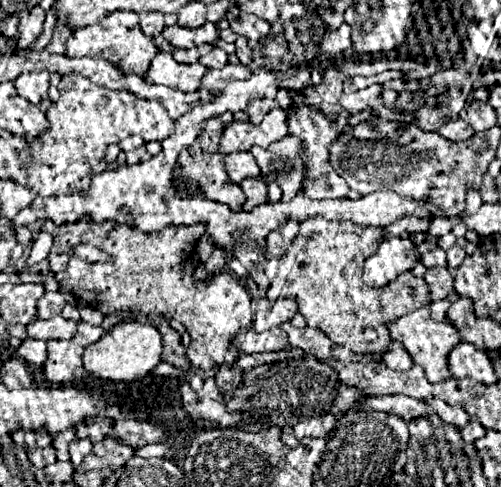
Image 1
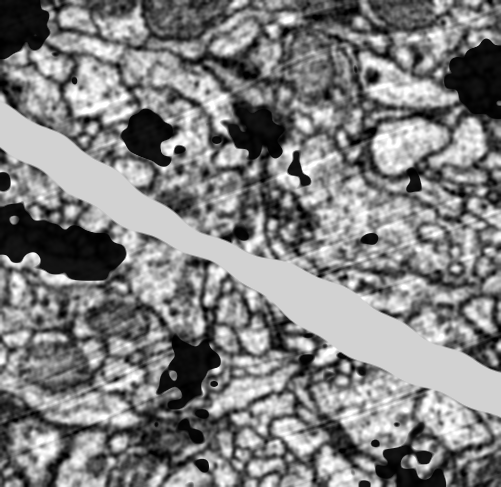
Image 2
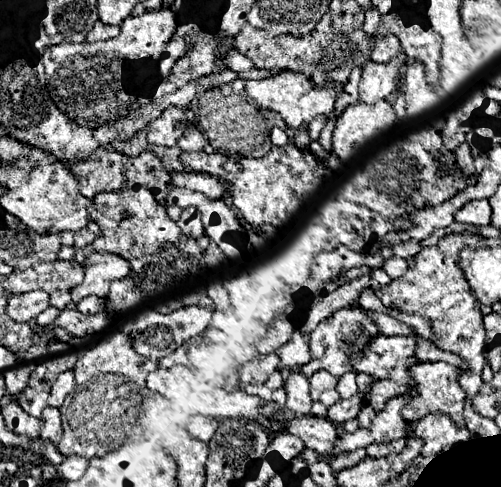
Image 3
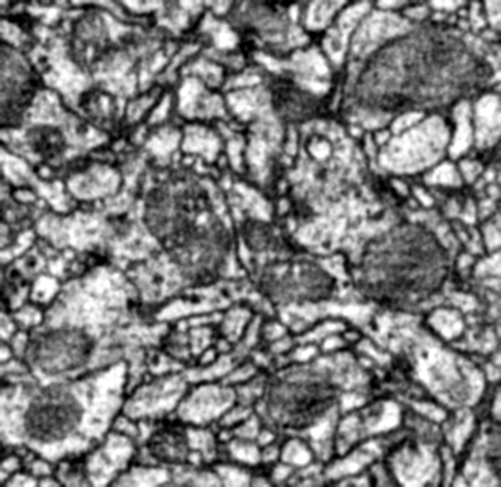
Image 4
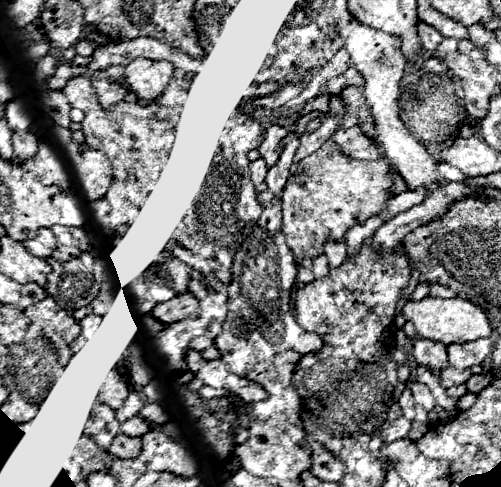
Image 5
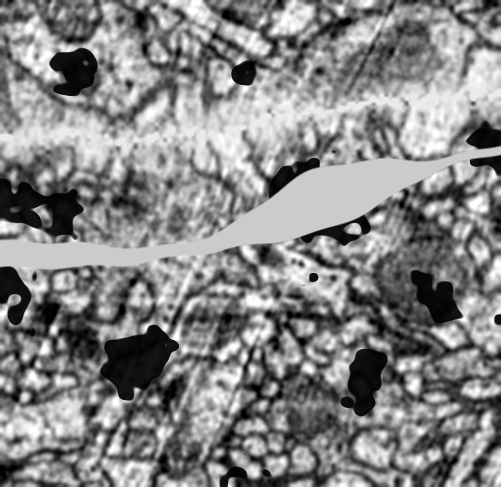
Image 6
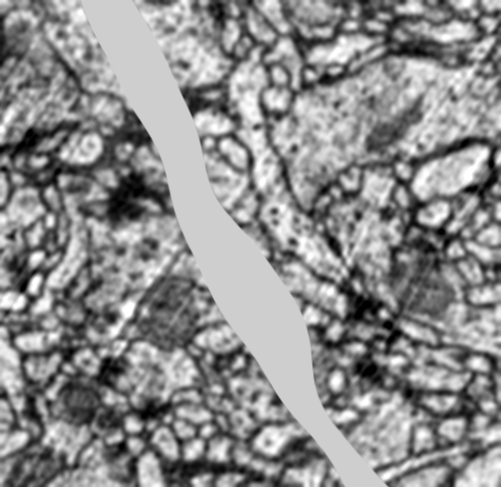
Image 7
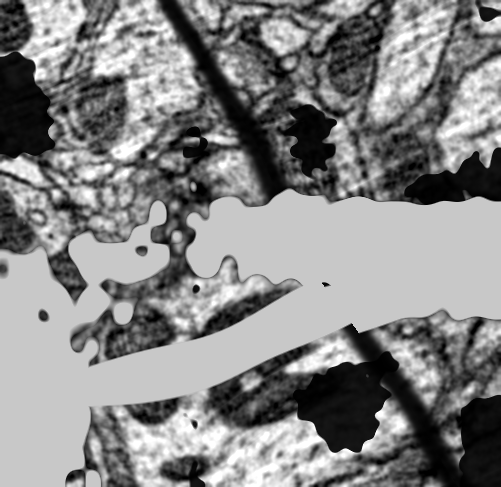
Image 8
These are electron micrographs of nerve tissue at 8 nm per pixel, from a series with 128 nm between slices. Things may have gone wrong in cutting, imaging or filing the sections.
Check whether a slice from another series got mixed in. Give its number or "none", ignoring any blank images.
8

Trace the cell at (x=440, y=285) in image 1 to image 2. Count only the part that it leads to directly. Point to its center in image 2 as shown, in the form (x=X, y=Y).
(x=99, y=147)

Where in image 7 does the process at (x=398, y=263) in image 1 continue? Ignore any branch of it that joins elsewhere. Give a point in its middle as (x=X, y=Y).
(x=81, y=150)

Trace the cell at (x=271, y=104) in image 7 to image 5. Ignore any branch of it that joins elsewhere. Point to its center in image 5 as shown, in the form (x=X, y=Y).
(x=351, y=140)

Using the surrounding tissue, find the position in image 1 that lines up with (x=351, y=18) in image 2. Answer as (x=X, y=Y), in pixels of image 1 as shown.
(x=199, y=450)

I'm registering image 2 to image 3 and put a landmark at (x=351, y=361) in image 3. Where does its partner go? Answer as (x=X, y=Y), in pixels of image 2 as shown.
(x=281, y=430)

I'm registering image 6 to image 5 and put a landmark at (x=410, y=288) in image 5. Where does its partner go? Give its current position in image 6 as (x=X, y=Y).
(x=377, y=125)

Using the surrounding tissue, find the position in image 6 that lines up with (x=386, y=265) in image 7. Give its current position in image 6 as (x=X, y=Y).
(x=384, y=263)

